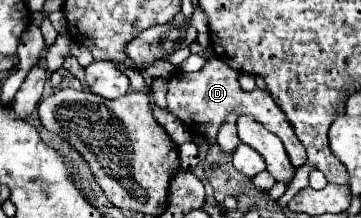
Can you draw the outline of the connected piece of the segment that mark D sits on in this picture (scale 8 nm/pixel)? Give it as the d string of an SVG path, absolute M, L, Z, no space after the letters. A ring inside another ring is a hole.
M217 57L209 59L203 65L203 69L197 71L197 73L179 71L167 83L167 109L177 119L181 119L191 133L197 133L197 135L201 135L201 137L205 137L209 141L215 141L217 131L223 125L223 117L227 117L231 113L249 115L257 123L261 123L265 129L275 133L283 141L291 163L295 167L301 167L305 163L305 149L303 149L301 141L297 139L297 135L293 133L293 127L289 125L287 117L283 115L279 105L273 101L271 93L269 91L261 91L261 89L253 89L253 91L247 93L247 91L239 89L237 77L239 77L239 71L231 69L227 63L219 61Z

